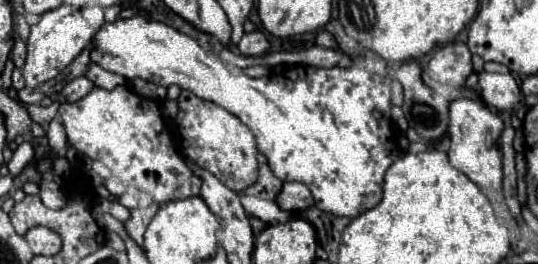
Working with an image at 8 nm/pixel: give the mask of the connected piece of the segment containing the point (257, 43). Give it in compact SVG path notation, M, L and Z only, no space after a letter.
M252 31L242 37L238 49L242 55L264 55L270 49L270 41L262 31Z

